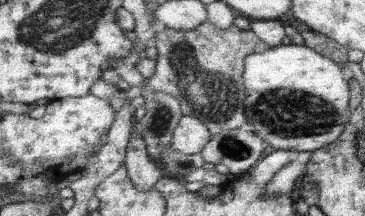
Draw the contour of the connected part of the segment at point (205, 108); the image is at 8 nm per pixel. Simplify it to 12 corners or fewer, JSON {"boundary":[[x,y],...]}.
{"boundary":[[207,21],[161,27],[149,88],[213,135],[249,122],[258,34]]}

